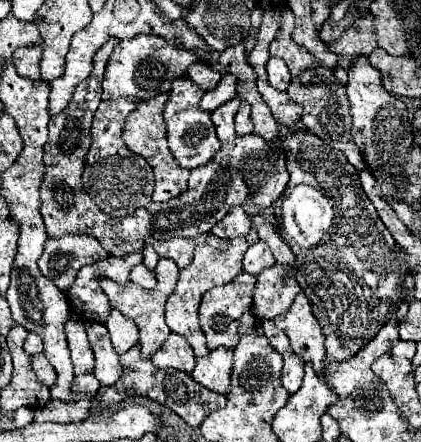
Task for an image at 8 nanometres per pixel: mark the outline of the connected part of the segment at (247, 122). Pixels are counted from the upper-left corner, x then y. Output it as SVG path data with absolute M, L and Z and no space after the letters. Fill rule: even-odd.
M241 101L241 107L239 107L239 111L237 111L237 115L235 115L235 133L237 135L249 135L249 133L253 133L253 121L249 119L249 103L245 103L245 101Z

